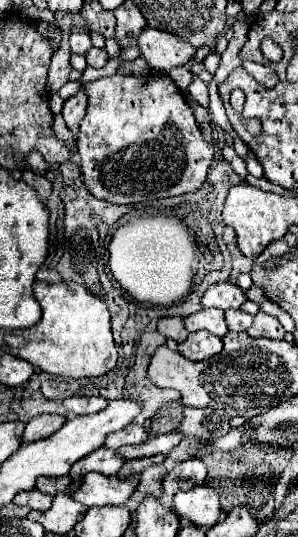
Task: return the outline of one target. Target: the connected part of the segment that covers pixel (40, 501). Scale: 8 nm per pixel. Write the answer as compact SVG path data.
M32 490L32 492L28 492L28 508L44 512L44 510L48 510L48 508L50 508L50 504L52 504L52 498L50 498L50 496L46 496L46 494L40 494L38 490Z

